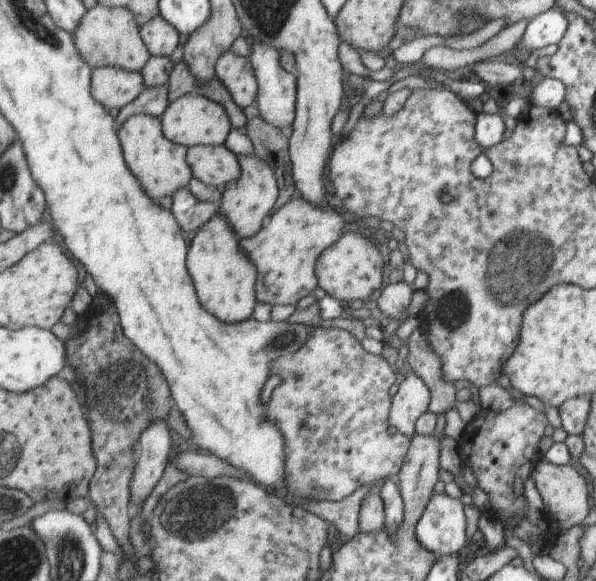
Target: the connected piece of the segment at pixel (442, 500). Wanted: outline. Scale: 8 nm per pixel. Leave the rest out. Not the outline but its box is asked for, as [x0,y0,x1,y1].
[414,492,469,556]

